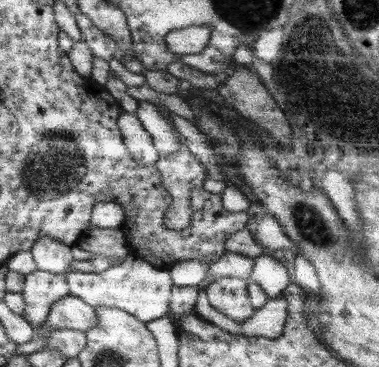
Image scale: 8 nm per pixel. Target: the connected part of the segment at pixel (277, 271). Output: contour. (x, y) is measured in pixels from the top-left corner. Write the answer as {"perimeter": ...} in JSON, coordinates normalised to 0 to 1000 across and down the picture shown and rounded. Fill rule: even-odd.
{"perimeter":[[[697,689],[670,706],[654,766],[686,777],[712,812],[728,812],[765,774],[768,757],[757,730],[736,708],[710,689]]]}

